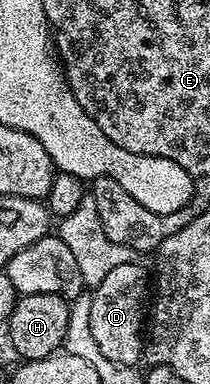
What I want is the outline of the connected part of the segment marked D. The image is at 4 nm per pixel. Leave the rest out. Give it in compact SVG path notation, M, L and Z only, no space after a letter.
M135 261L128 265L120 265L100 281L98 287L93 288L90 295L90 328L100 347L100 353L108 357L108 361L120 361L121 363L137 364L144 355L144 312L148 307L148 271Z

